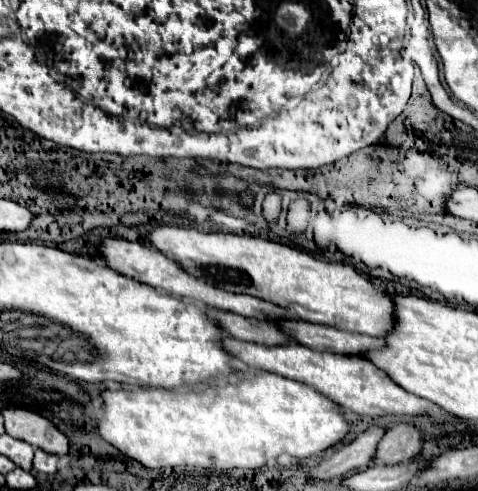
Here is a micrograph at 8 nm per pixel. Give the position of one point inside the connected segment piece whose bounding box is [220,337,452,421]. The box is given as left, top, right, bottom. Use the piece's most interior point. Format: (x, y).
(355, 384)

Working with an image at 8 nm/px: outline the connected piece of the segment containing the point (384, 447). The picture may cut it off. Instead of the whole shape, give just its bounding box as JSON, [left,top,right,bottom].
[376,423,422,465]

